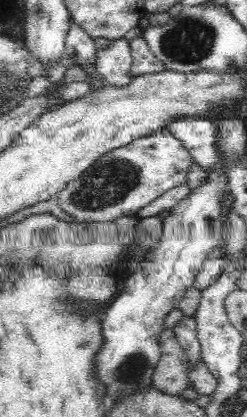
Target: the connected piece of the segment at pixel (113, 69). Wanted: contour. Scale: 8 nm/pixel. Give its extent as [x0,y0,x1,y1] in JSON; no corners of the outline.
[96,39,134,87]

